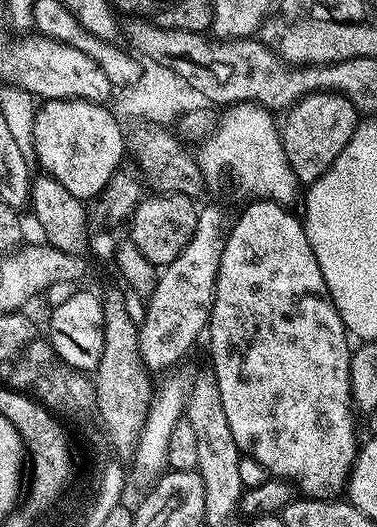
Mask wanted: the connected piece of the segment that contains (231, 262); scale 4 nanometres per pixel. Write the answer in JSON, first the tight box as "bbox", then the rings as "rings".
{"bbox":[208,200,360,500],"rings":[[[254,200],[251,201],[251,206],[239,216],[238,219],[233,219],[232,225],[229,227],[229,234],[227,236],[227,243],[224,244],[223,256],[220,259],[218,279],[215,282],[215,296],[214,303],[212,304],[210,321],[208,325],[208,337],[210,336],[210,362],[214,365],[214,372],[212,378],[217,383],[220,392],[220,401],[223,404],[224,413],[227,416],[229,428],[232,430],[232,439],[241,448],[251,446],[252,457],[260,460],[260,464],[264,464],[264,468],[273,477],[293,480],[296,484],[298,481],[299,486],[302,488],[301,493],[311,498],[324,498],[327,500],[333,499],[335,496],[343,493],[344,487],[347,485],[350,477],[350,469],[354,466],[354,459],[360,449],[360,438],[354,435],[354,414],[352,409],[352,395],[350,393],[350,355],[352,353],[352,345],[350,346],[351,339],[348,337],[346,325],[340,320],[340,312],[336,312],[336,304],[330,299],[328,292],[328,284],[324,284],[324,272],[320,272],[320,264],[316,264],[316,252],[312,252],[312,244],[308,244],[308,236],[306,235],[306,227],[303,219],[298,218],[294,214],[289,214],[287,207],[281,202],[272,202],[269,200]]]}

